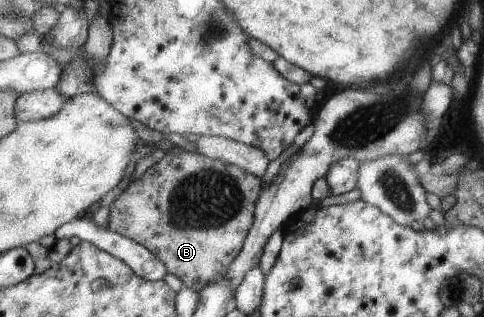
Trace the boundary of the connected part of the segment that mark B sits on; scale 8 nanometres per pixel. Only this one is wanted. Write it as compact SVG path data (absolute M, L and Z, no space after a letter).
M174 146L166 151L166 155L164 155L160 161L156 162L152 167L149 167L140 179L133 181L131 185L124 190L122 195L120 195L120 197L118 196L118 199L115 199L116 201L110 205L108 227L110 227L112 231L120 233L123 237L128 237L128 239L132 239L132 241L136 241L136 243L140 243L140 245L146 247L148 251L156 255L156 257L164 263L166 273L175 275L184 282L186 288L198 292L202 287L206 287L206 285L218 281L218 279L222 278L222 275L227 274L229 267L237 260L238 255L241 254L242 247L249 236L249 232L253 228L253 222L256 218L254 205L257 205L256 199L258 199L258 195L260 195L260 191L262 191L260 187L262 187L262 183L260 183L259 177L250 175L248 171L244 171L237 165L224 163L224 161L206 157L198 152L190 152L178 146Z

